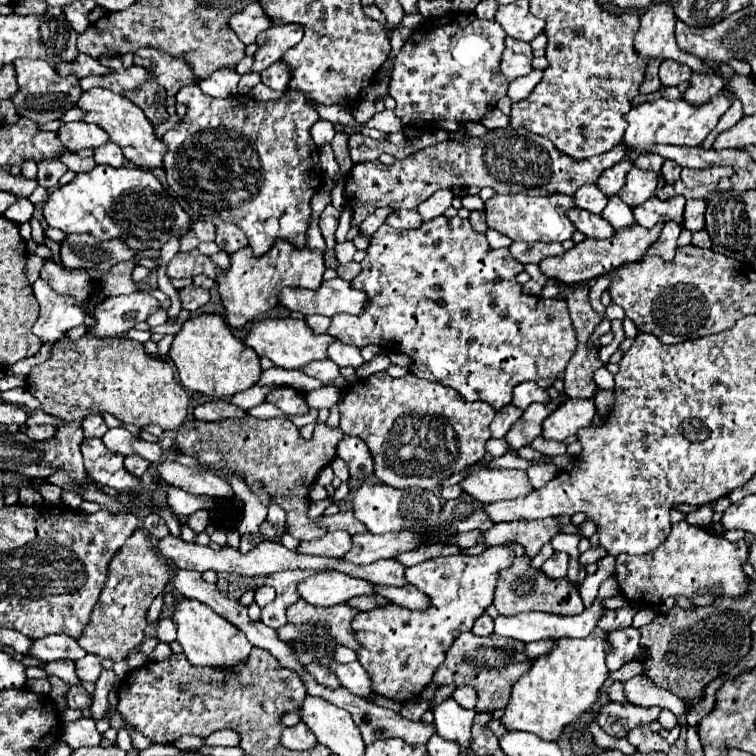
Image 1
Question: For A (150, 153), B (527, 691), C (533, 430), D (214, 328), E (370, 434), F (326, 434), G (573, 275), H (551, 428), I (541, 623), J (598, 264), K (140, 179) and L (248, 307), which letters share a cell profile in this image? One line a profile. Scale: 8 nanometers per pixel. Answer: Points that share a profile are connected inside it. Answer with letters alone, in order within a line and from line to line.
A
B
C
D
E
F
G J
H
I
K
L

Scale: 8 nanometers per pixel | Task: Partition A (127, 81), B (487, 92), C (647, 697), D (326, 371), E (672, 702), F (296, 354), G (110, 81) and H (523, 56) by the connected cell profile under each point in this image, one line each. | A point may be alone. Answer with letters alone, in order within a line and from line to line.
A G
B
C E
D
F
H

